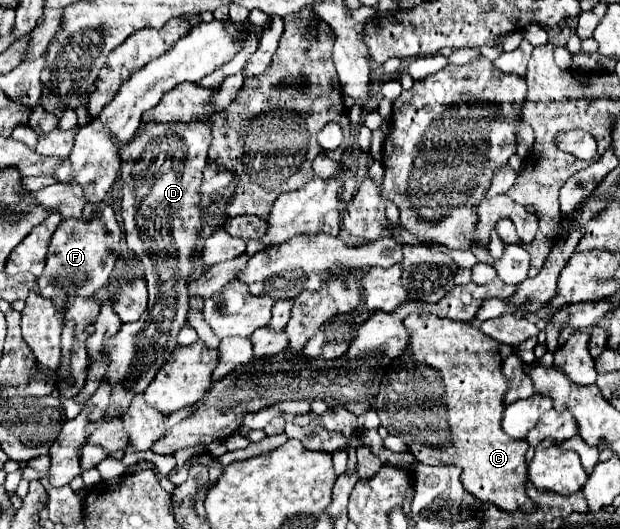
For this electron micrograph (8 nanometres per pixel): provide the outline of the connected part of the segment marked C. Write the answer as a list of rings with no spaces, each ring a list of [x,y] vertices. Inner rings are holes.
[[[410,315],[404,319],[408,329],[410,359],[394,359],[380,381],[376,411],[390,435],[400,437],[416,461],[426,465],[456,465],[462,469],[460,481],[476,499],[490,501],[498,509],[514,513],[534,513],[536,507],[526,495],[526,449],[524,439],[514,439],[502,431],[504,393],[508,381],[500,371],[500,343],[464,321],[450,321],[436,315]]]

